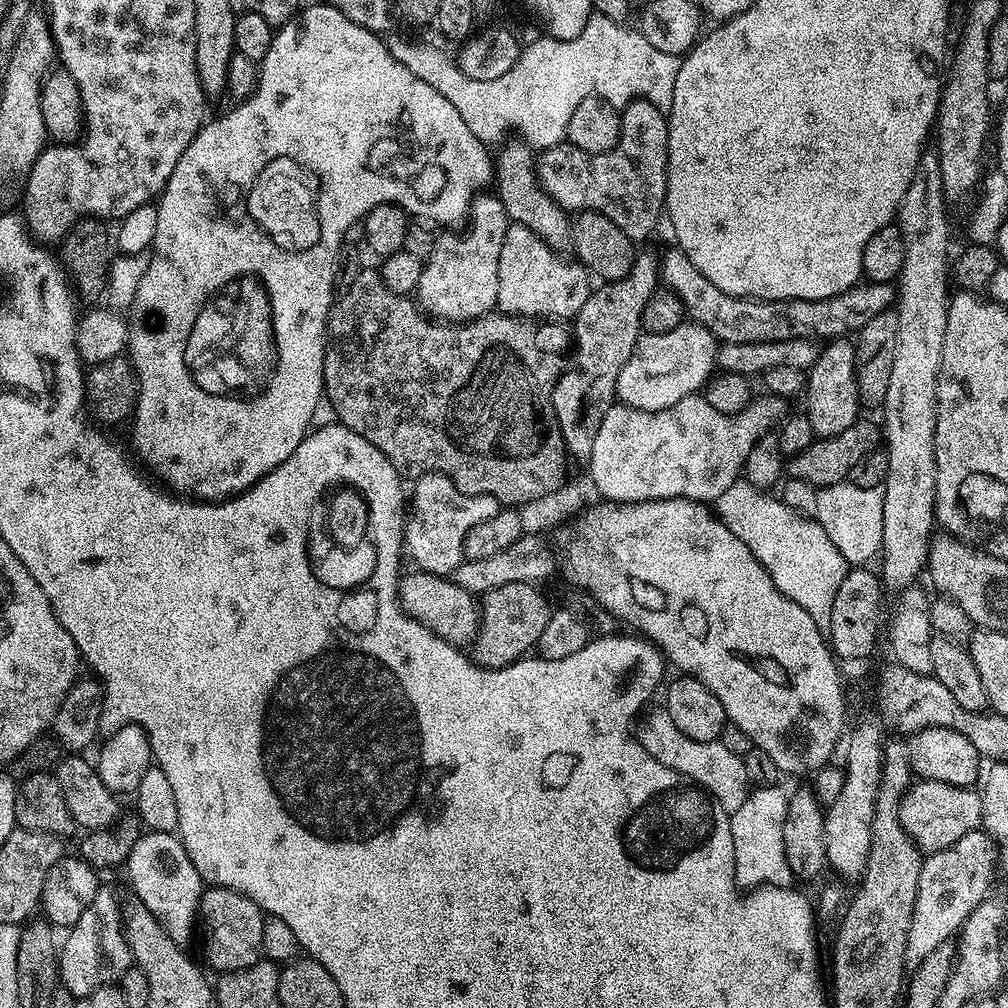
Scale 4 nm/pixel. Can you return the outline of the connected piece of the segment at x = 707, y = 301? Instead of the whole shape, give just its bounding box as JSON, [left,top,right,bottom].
[659,246,898,344]

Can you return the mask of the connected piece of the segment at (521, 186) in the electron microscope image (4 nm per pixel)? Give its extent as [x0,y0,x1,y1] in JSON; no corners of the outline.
[494,139,572,250]

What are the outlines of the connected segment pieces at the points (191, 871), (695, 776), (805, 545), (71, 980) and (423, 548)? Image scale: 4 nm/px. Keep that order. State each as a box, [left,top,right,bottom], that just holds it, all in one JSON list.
[[124,830,204,945],[634,706,750,814],[714,478,850,629],[58,886,133,997],[404,472,502,577]]

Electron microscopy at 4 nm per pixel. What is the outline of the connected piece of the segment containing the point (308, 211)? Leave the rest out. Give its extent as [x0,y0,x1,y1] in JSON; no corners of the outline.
[246,164,316,252]

